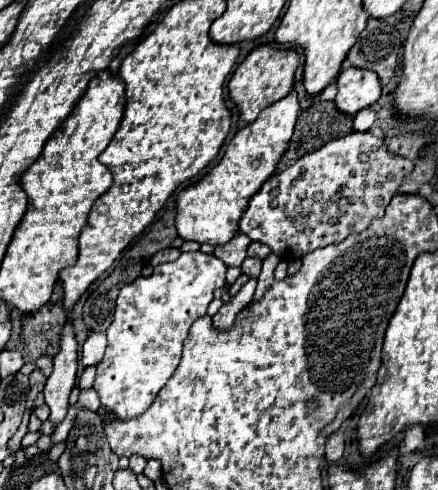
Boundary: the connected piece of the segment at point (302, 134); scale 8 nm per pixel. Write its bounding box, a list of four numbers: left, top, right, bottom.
[277,102,353,172]

